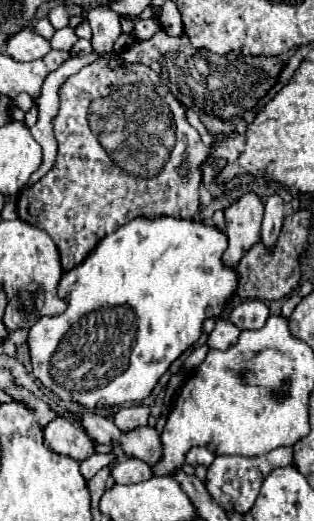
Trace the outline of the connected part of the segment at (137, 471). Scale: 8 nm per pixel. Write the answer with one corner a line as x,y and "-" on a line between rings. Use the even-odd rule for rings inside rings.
126,459
122,463
116,463
112,467
112,477
118,485
132,485
132,483
142,483
152,477
150,465
144,463
142,459

